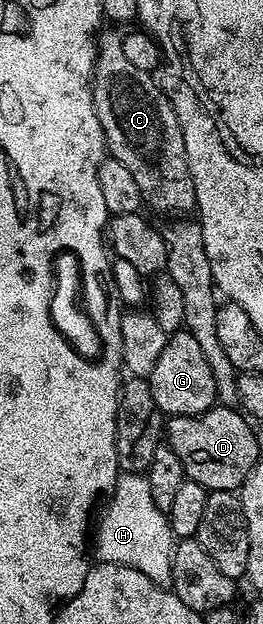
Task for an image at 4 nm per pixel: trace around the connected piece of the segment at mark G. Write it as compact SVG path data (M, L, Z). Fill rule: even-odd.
M185 328L175 330L173 334L167 337L164 352L160 352L160 358L156 360L156 368L152 368L152 372L148 375L148 381L152 388L152 400L155 407L163 415L171 418L203 414L215 405L216 380L212 380L212 368L208 368L208 360L204 360L204 351L200 349L200 343L196 341L196 336L192 336L190 331Z

